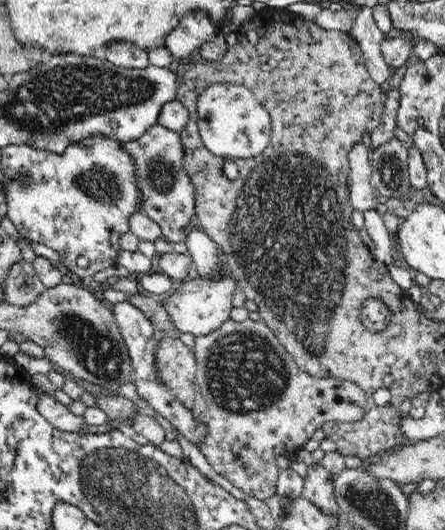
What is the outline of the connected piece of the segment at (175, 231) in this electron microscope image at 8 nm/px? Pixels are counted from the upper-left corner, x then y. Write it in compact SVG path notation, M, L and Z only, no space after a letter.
M158 123L150 127L140 139L127 142L124 149L132 156L136 166L140 213L147 215L161 227L162 237L174 244L186 241L189 228L199 228L195 219L195 194L197 188L193 180L183 170L183 144L179 132L171 131Z

